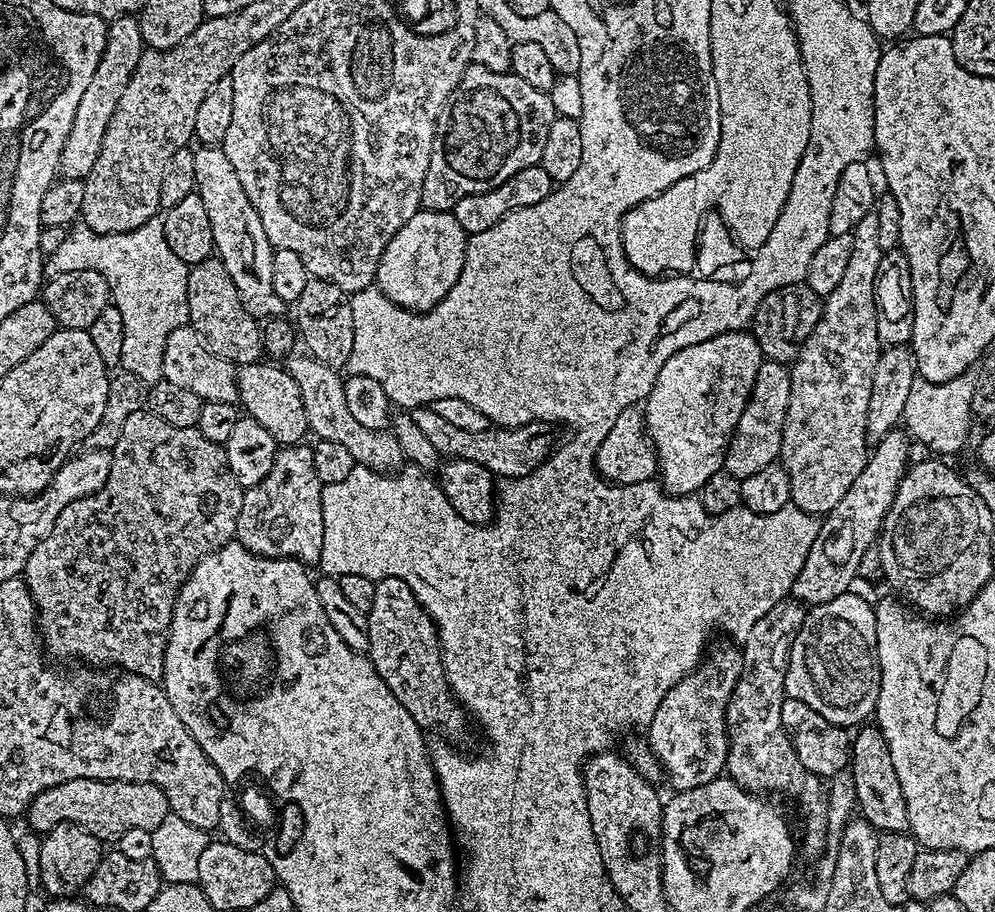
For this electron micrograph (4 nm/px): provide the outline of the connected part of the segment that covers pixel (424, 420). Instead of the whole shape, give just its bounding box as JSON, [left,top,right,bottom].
[410,406,557,478]

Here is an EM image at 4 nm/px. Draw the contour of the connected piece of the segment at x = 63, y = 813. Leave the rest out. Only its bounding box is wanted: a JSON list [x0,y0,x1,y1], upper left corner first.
[26,778,169,842]

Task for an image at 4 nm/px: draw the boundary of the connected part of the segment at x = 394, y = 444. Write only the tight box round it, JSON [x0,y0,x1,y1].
[286,354,405,474]

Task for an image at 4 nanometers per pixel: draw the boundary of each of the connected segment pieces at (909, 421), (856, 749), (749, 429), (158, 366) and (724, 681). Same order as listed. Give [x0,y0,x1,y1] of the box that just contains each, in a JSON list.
[[902,374,974,458],[850,727,908,833],[723,358,792,481],[44,215,189,386],[646,647,744,792]]

